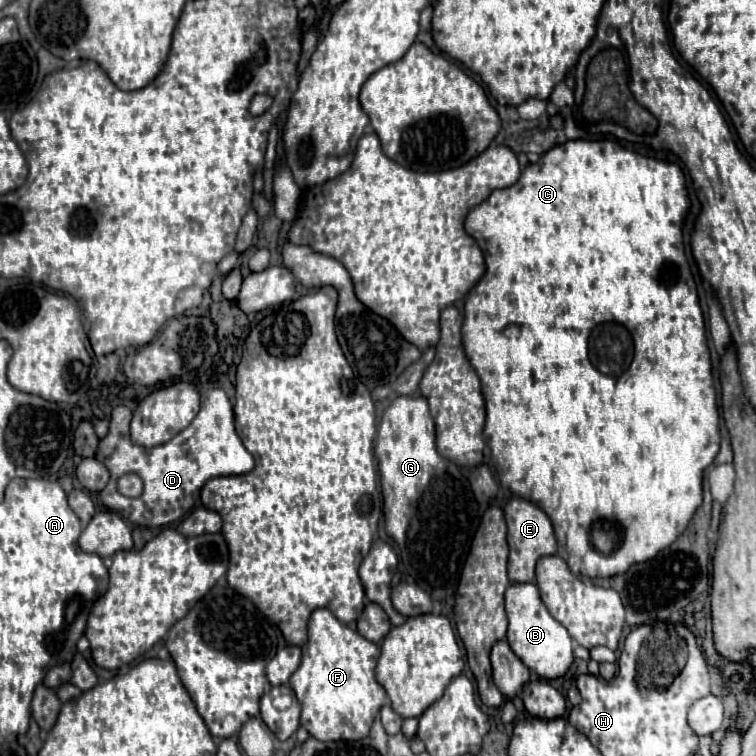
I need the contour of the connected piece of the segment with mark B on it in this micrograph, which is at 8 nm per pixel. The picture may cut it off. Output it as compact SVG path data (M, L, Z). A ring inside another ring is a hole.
M526 582L526 584L512 584L506 590L506 614L508 614L508 642L516 656L530 668L534 670L540 678L552 680L562 676L572 660L572 638L568 630L548 612L544 602L540 600L540 590L536 584Z

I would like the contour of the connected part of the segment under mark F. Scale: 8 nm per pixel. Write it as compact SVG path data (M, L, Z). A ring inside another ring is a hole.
M326 608L312 612L308 620L308 636L302 662L290 676L290 688L302 704L300 724L318 740L366 738L386 700L384 688L374 678L380 648L336 620L336 616Z

